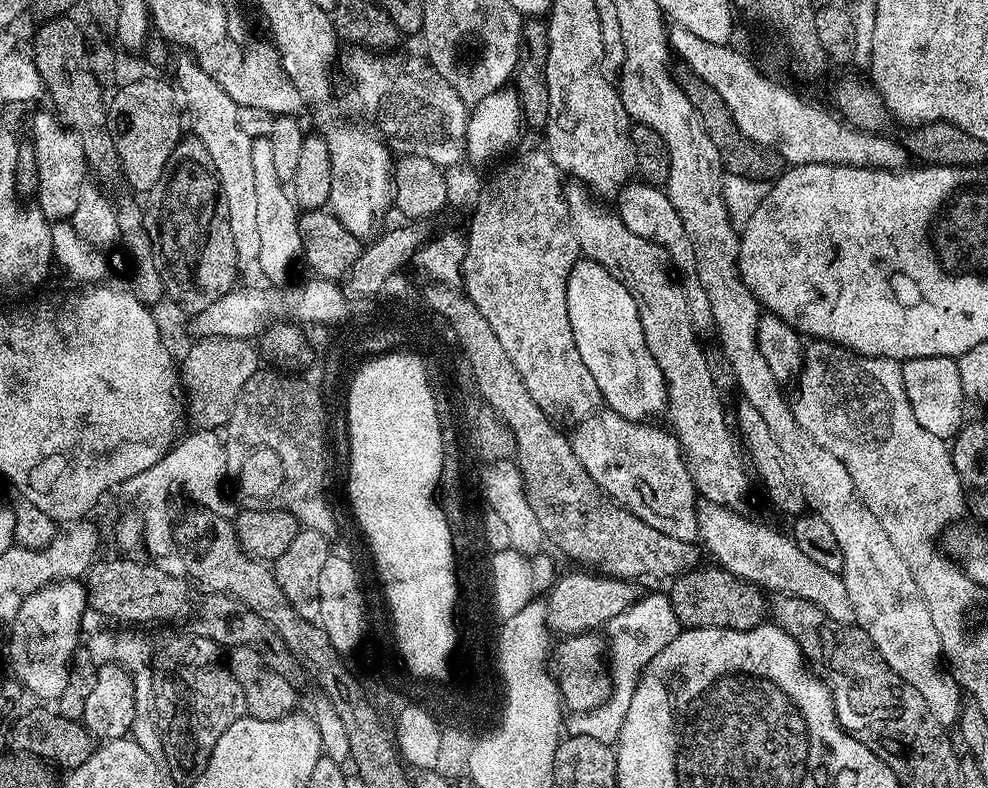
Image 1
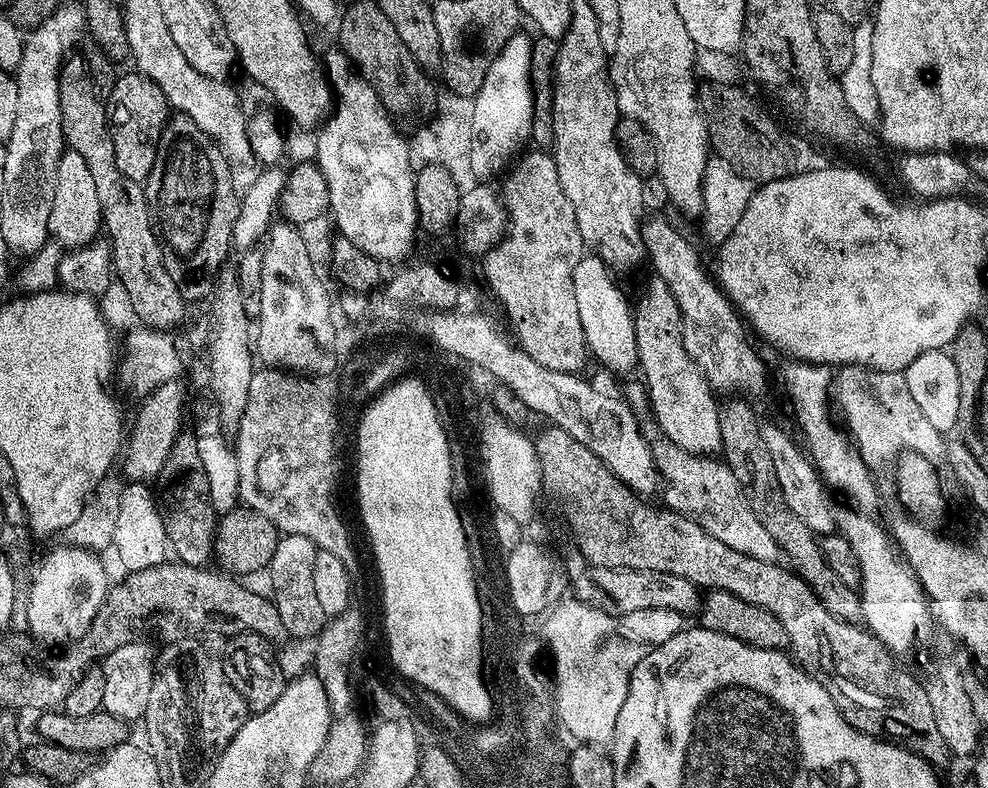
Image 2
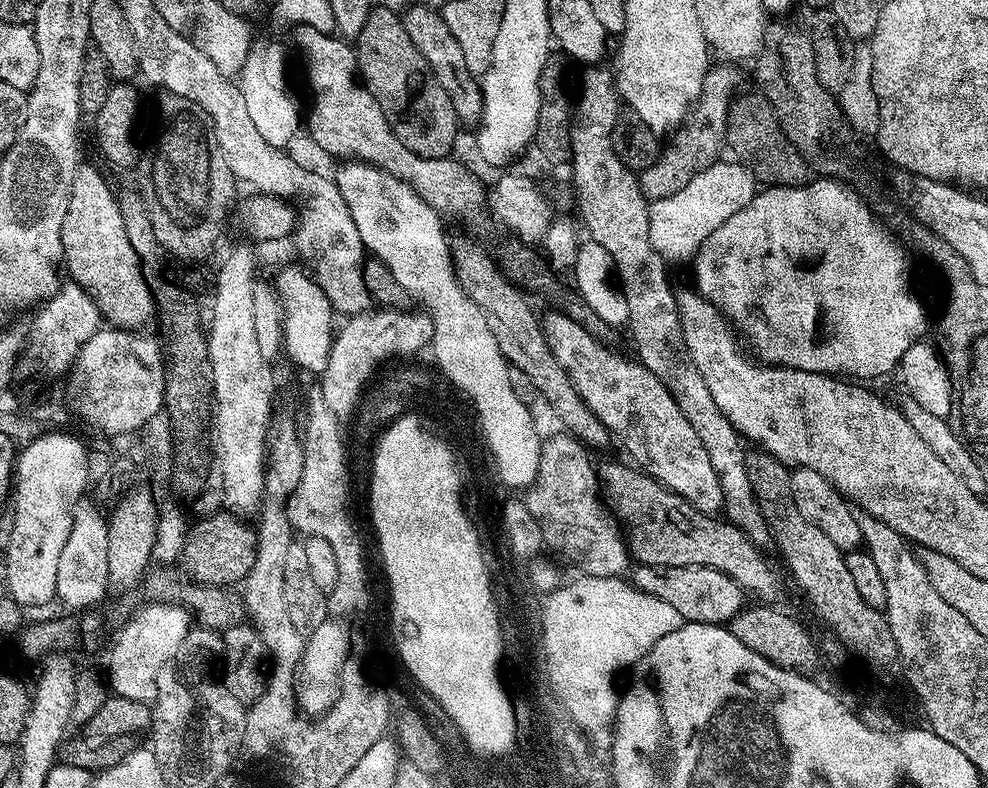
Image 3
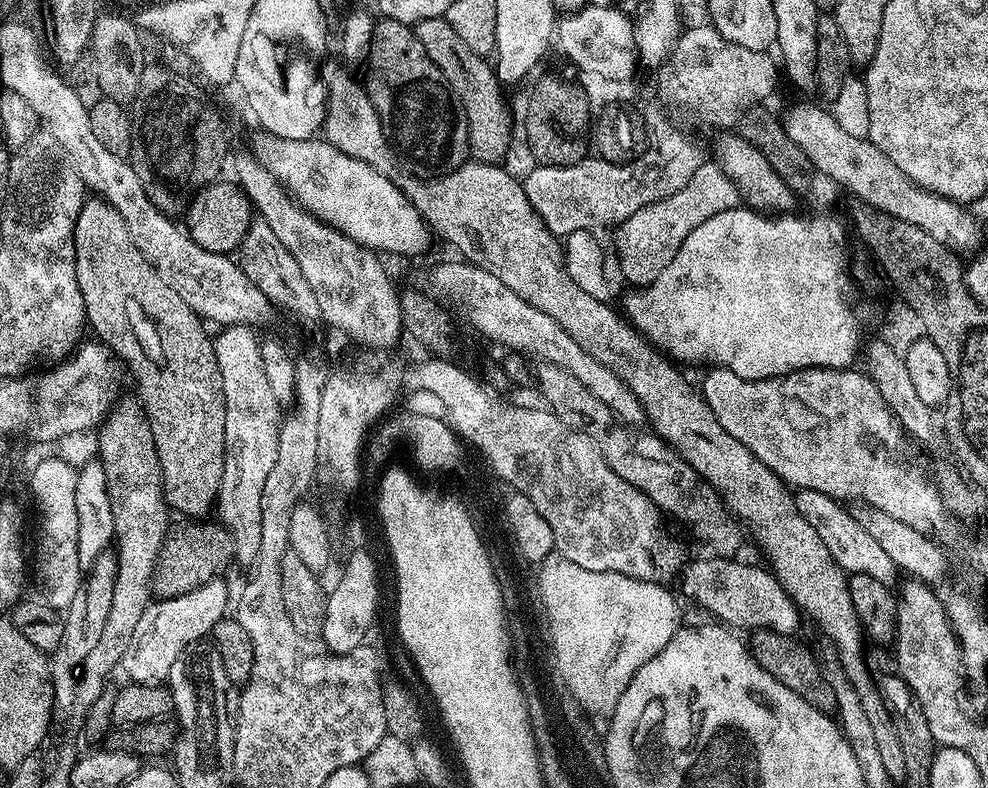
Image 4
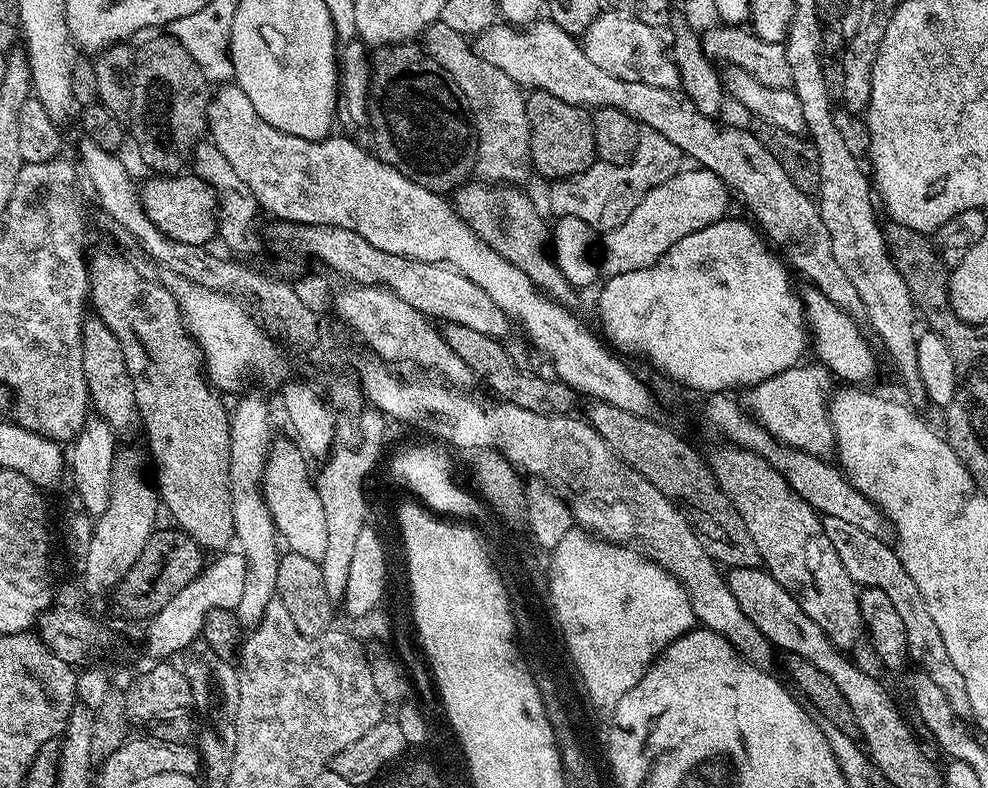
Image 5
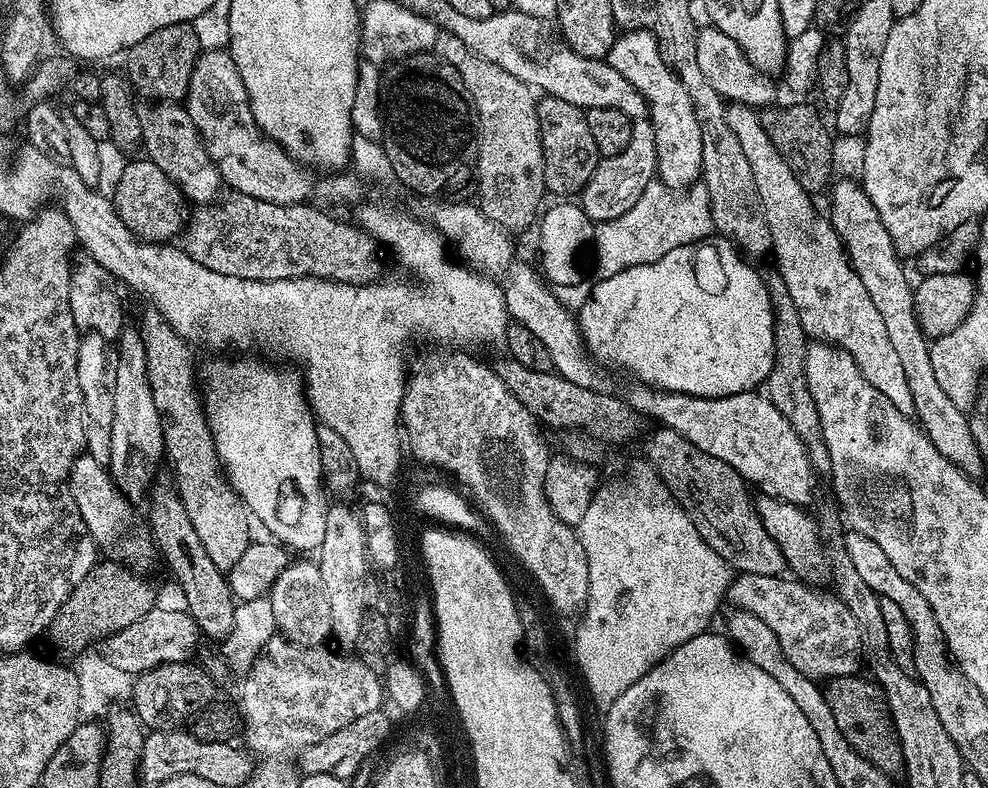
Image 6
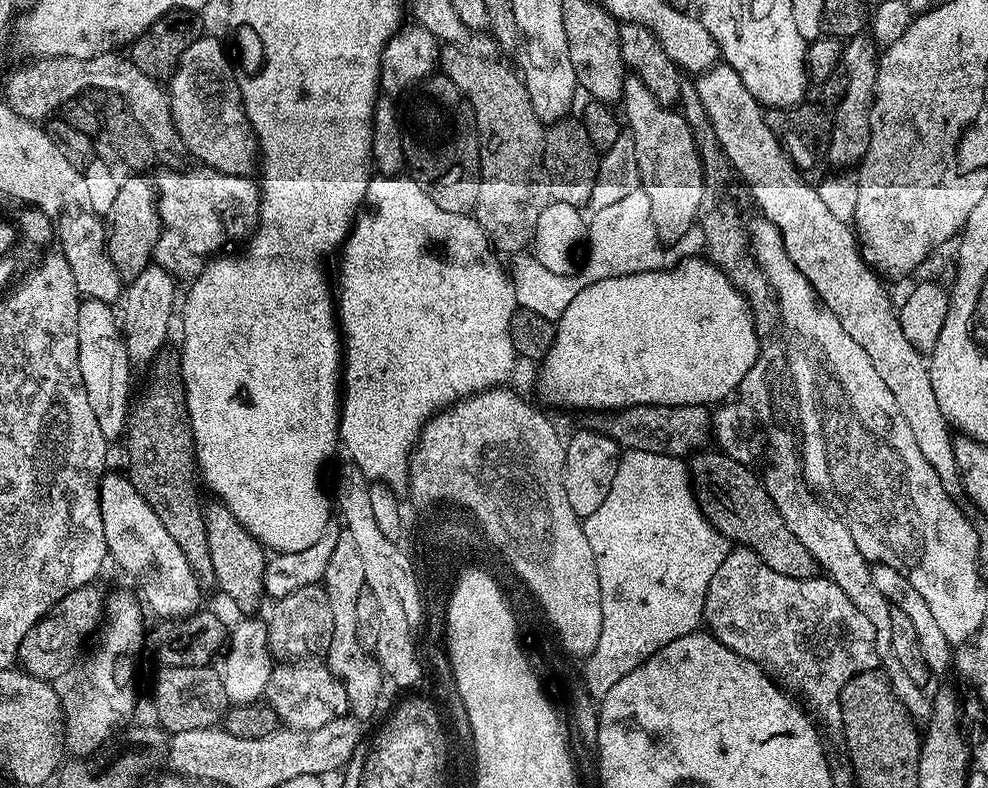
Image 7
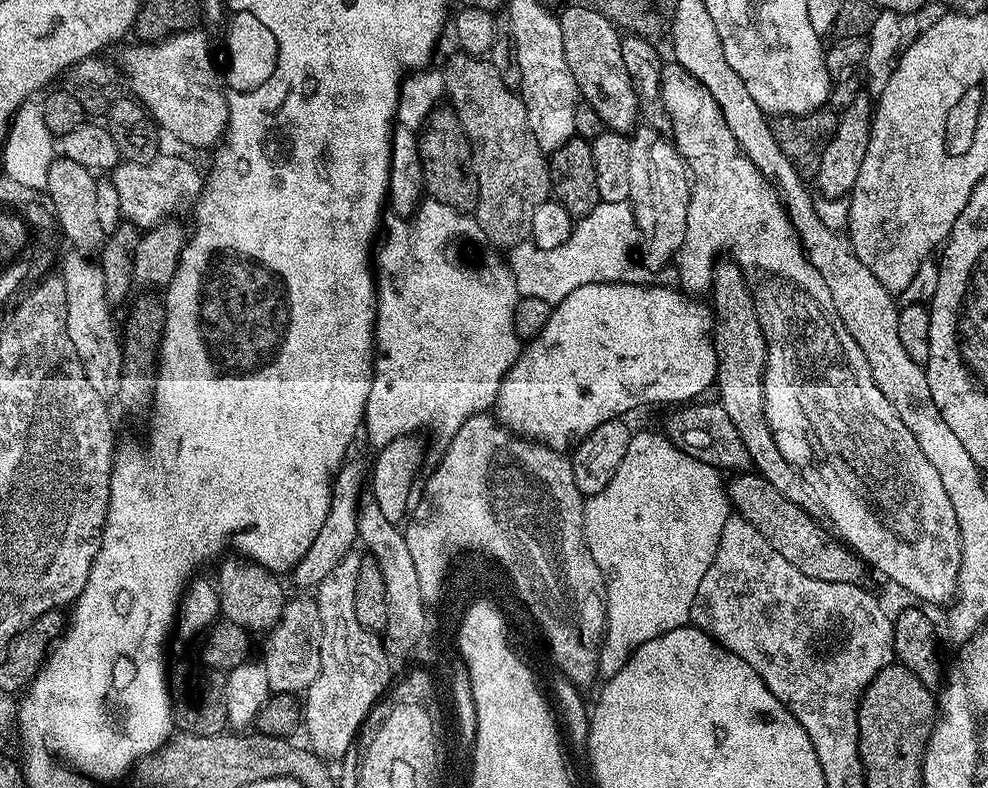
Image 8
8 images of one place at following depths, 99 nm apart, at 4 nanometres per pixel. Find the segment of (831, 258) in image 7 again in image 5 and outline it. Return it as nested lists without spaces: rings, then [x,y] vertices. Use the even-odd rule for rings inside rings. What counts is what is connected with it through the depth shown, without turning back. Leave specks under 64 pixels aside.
[[[808,286],[802,292],[804,319],[810,333],[810,348],[816,351],[815,359],[823,364],[837,381],[847,382],[852,386],[867,385],[867,380],[876,372],[876,356],[867,344],[860,328],[853,317],[844,312],[819,289]]]

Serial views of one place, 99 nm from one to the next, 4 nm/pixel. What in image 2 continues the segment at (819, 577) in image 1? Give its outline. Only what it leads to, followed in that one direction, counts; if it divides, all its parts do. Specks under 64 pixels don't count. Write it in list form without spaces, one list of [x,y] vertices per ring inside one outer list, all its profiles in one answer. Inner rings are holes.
[[[665,438],[653,439],[651,445],[656,469],[665,484],[663,503],[667,507],[697,522],[702,530],[739,553],[772,563],[779,563],[783,559],[781,548],[755,517],[745,491],[731,473],[730,466],[719,459],[716,461],[712,456],[695,456]]]

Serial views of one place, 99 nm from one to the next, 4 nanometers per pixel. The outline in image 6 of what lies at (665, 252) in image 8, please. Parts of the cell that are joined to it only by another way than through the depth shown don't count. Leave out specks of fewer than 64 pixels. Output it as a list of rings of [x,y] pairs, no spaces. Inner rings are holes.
[[[628,30],[617,35],[614,46],[608,51],[606,63],[614,66],[634,85],[648,101],[650,119],[657,147],[656,176],[673,190],[691,186],[702,176],[702,130],[698,130],[698,117],[686,94],[686,86],[672,72],[660,53],[660,42],[648,30]]]

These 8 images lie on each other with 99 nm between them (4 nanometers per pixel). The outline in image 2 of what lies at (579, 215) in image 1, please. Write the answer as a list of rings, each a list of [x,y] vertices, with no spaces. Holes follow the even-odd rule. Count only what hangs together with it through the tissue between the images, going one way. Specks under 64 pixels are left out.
[[[652,278],[645,286],[640,301],[637,304],[635,301],[634,319],[638,368],[644,371],[648,400],[652,403],[657,424],[664,431],[661,432],[663,437],[695,456],[719,453],[723,444],[719,430],[718,400],[702,370],[698,370],[694,358],[686,354],[686,346],[682,342],[682,314],[666,282]]]

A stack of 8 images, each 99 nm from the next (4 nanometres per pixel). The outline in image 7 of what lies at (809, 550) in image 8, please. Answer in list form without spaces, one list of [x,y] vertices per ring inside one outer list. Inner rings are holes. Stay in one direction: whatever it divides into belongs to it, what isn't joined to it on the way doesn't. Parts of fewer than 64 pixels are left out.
[[[701,450],[691,457],[690,468],[698,485],[698,499],[705,516],[729,541],[752,551],[762,558],[770,570],[783,576],[811,580],[817,575],[818,565],[806,546],[790,532],[790,526],[782,522],[782,514],[774,506],[770,494],[764,489],[764,481],[752,473],[747,463],[732,459],[723,451]]]

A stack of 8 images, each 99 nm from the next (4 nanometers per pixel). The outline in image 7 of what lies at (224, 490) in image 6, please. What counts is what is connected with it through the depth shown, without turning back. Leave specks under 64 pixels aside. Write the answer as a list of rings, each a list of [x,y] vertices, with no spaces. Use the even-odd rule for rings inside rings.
[[[212,502],[212,505],[203,509],[204,525],[206,526],[206,538],[210,546],[210,566],[214,566],[216,575],[214,584],[218,586],[234,603],[240,608],[252,608],[264,596],[264,566],[266,563],[266,552],[259,540],[252,537],[252,533],[230,514],[230,510],[224,504]]]

